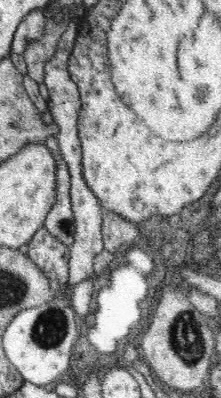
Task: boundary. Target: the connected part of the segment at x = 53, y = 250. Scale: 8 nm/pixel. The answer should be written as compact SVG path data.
M40 227L36 231L36 235L32 237L32 241L28 243L28 249L30 249L30 259L48 277L48 281L68 285L68 281L70 281L70 251L68 251L68 247L64 247L44 227Z

